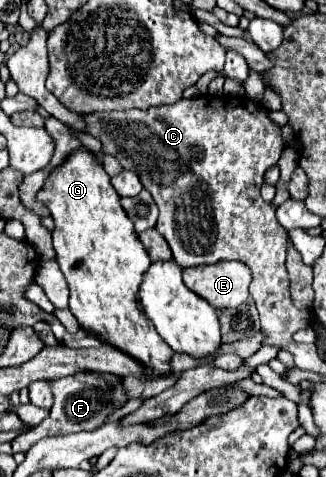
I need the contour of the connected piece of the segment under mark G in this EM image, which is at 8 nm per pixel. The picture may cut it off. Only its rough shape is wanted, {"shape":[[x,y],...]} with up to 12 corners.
{"shape":[[73,153],[49,207],[69,311],[85,331],[171,375],[139,307],[151,259],[105,169]]}

